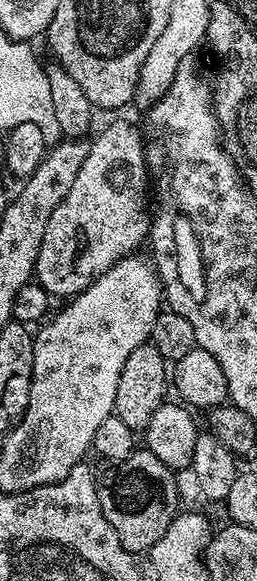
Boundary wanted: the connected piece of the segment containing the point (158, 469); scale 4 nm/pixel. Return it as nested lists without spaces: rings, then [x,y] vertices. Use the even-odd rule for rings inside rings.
[[[145,448],[137,449],[113,470],[114,474],[101,479],[99,483],[101,510],[126,551],[133,554],[147,553],[162,538],[178,512],[180,505],[175,475],[154,453]]]

